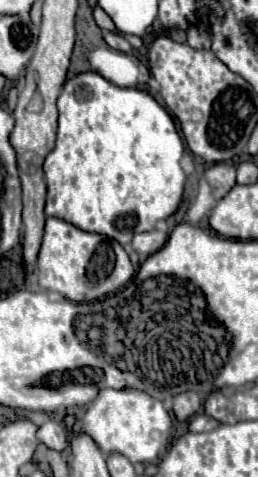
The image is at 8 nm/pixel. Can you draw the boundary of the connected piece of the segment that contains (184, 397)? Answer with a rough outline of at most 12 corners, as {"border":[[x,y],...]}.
{"border":[[195,391],[179,393],[173,401],[173,413],[187,421],[201,409]]}

